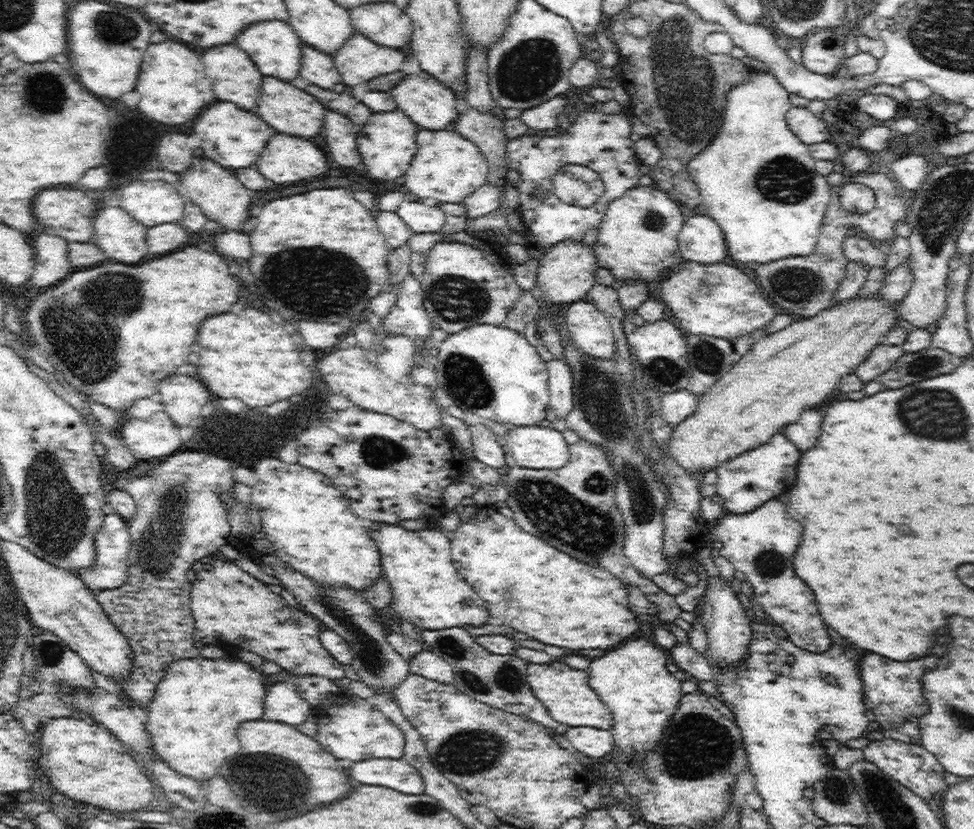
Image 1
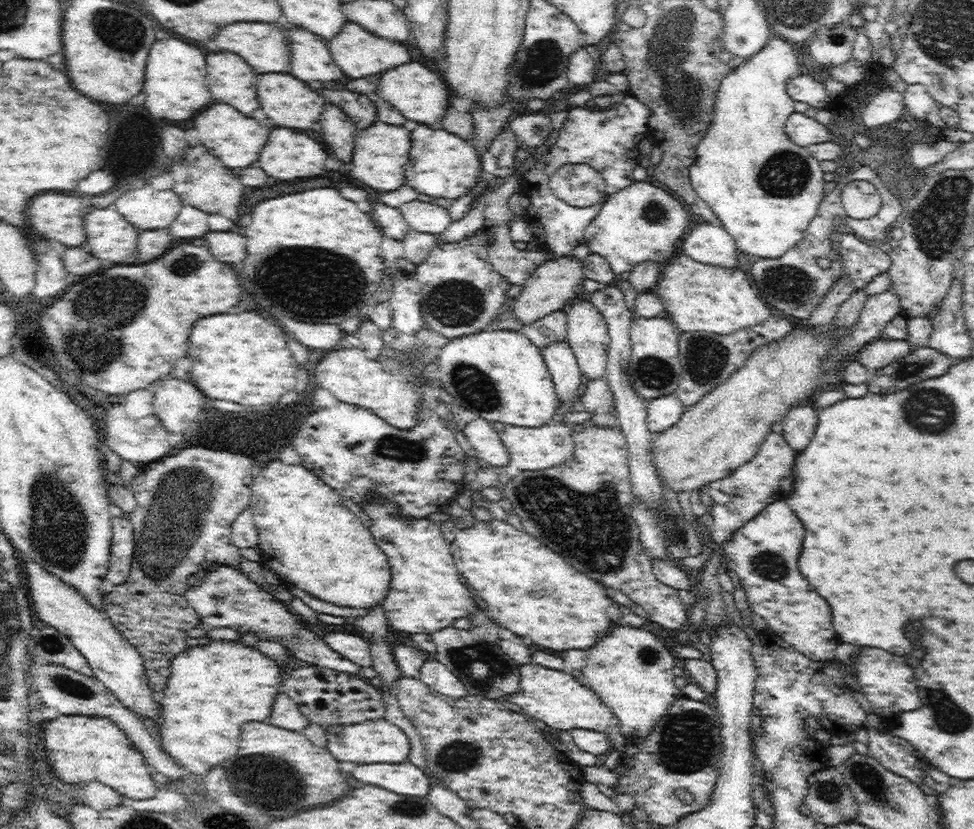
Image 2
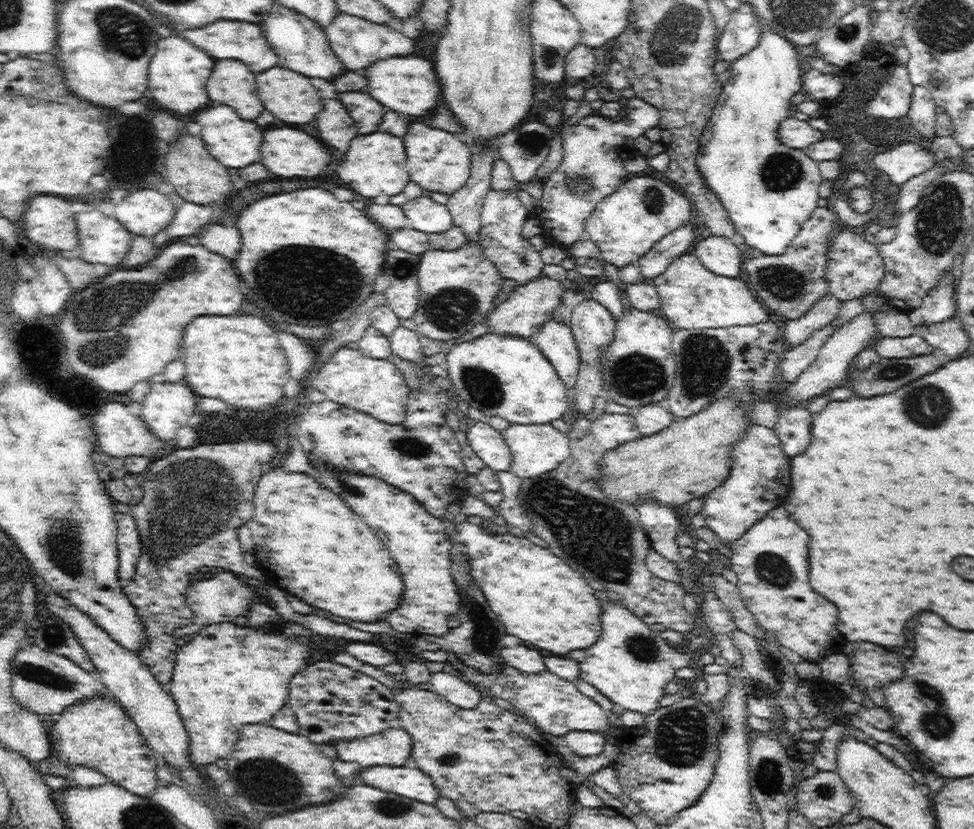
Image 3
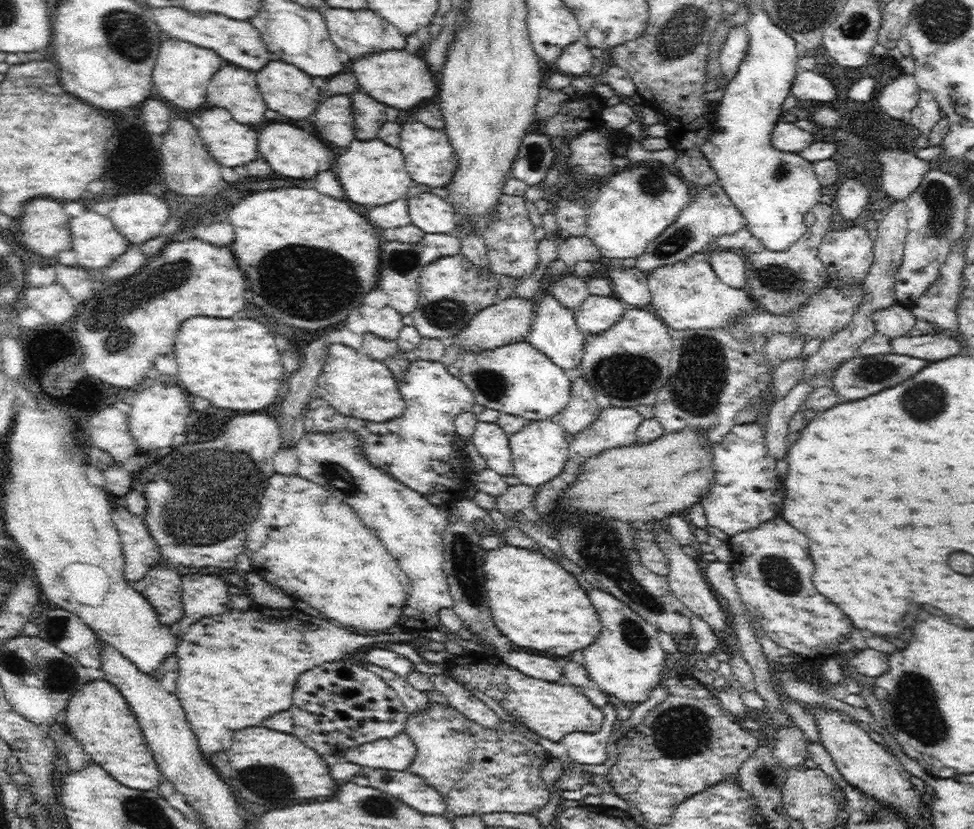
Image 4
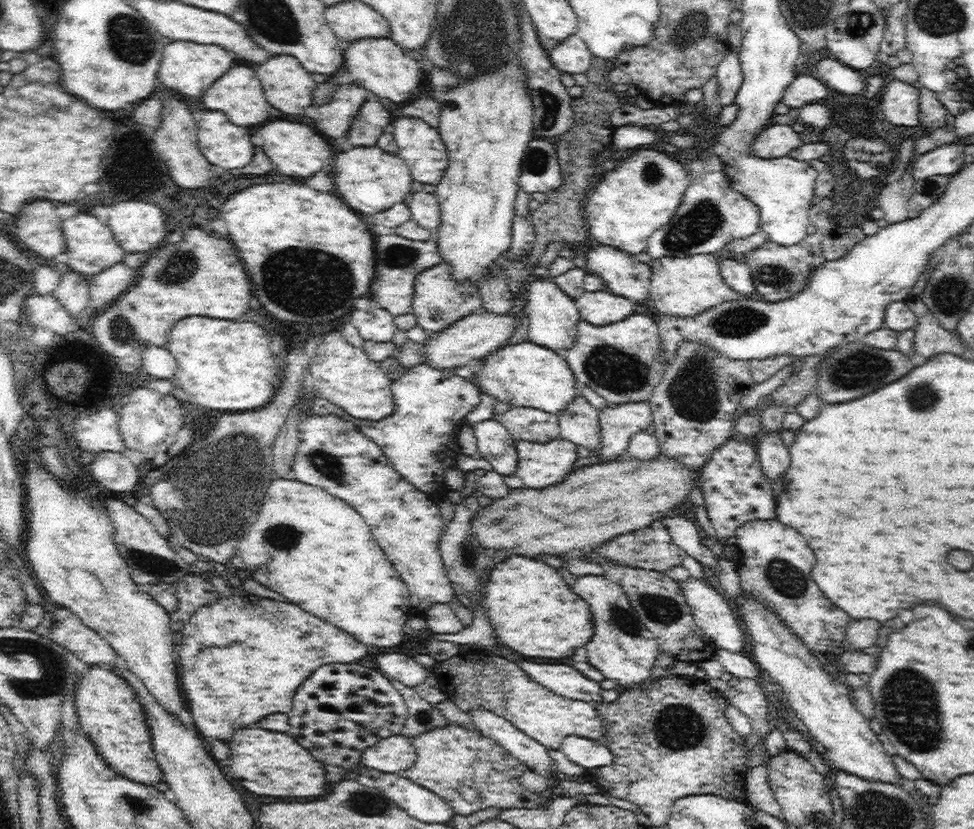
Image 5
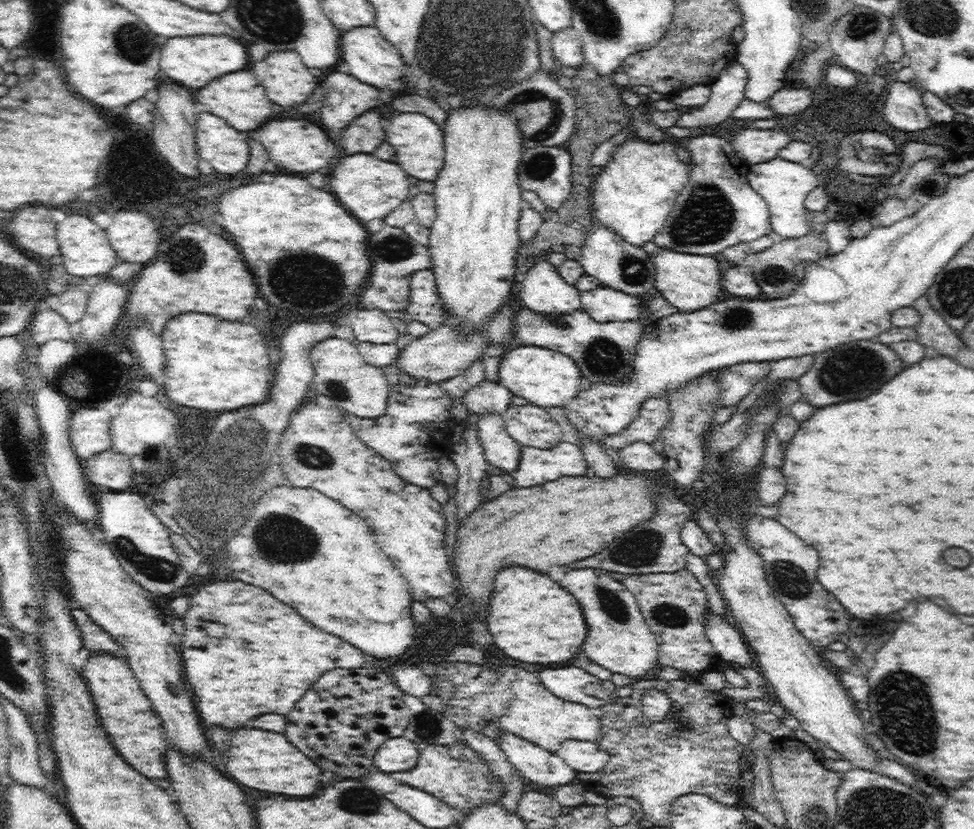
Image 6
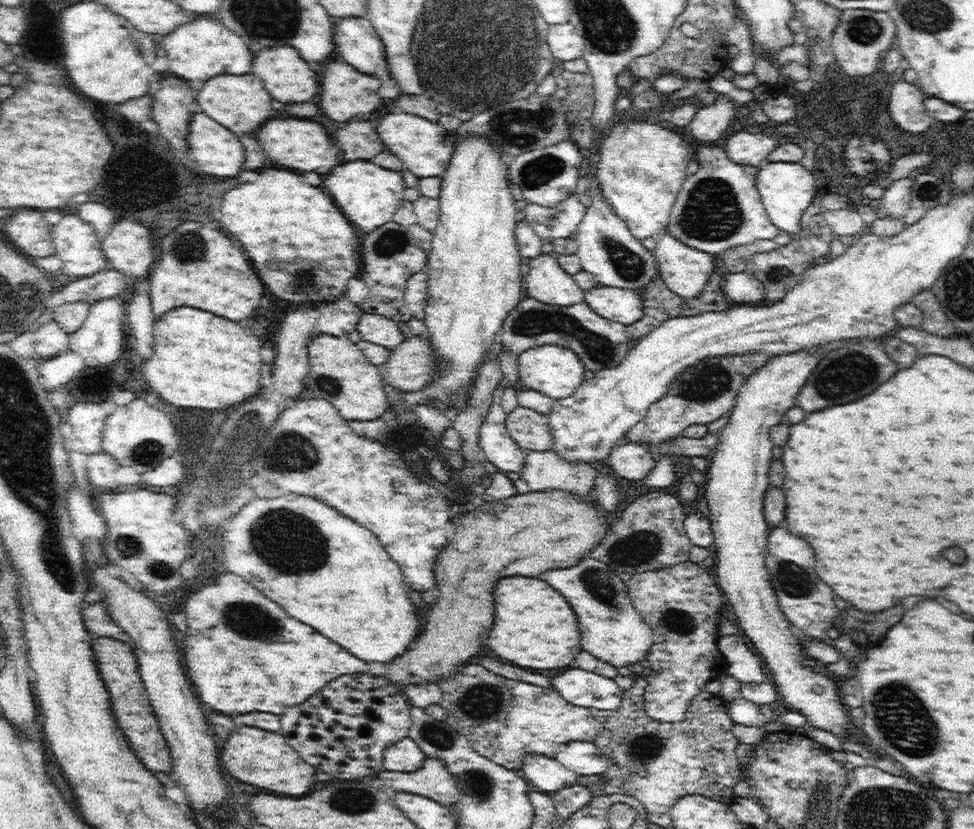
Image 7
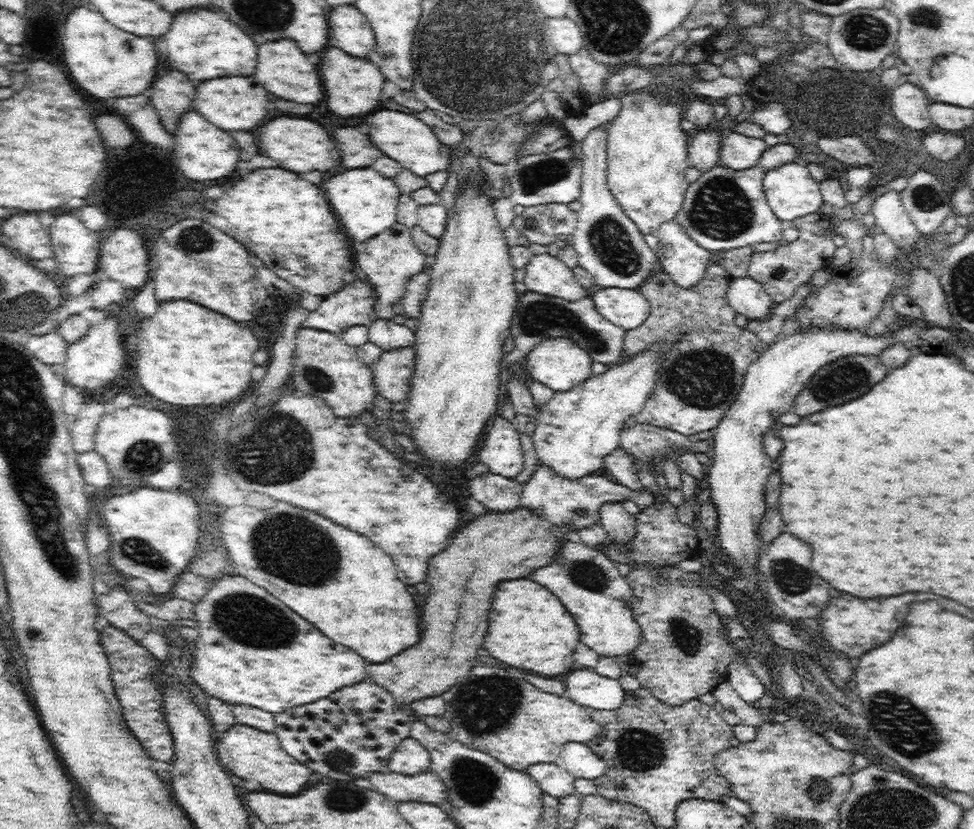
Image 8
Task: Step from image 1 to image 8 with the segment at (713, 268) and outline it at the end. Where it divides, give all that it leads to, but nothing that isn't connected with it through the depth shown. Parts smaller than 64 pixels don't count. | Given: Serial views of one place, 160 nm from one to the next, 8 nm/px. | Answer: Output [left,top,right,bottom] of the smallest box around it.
[654,219,716,288]

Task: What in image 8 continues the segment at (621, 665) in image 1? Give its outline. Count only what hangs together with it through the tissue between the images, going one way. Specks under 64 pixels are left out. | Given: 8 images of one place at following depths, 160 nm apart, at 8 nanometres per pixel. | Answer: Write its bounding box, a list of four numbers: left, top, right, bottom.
[530,540,641,656]

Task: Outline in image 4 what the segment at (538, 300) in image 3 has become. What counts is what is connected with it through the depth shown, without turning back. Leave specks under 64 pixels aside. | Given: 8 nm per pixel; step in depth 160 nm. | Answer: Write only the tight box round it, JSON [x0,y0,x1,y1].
[454,295,536,352]

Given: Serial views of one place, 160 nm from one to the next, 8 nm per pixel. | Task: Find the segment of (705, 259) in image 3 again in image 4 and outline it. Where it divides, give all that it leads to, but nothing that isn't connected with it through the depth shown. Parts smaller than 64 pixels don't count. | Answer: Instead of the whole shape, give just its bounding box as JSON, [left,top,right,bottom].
[709,247,746,288]

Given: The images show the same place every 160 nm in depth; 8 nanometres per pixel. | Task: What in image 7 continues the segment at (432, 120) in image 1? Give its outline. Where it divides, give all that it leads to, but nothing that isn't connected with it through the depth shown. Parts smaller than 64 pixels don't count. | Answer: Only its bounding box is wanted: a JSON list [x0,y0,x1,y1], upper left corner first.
[333,17,389,76]

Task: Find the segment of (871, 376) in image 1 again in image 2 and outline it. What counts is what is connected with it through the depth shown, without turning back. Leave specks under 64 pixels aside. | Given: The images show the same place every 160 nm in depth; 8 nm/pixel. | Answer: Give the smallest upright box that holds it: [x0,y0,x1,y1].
[852,338,914,374]

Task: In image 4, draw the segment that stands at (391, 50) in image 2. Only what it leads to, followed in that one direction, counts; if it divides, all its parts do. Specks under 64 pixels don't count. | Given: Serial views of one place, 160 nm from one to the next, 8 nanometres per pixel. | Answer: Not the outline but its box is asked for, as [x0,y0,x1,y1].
[325,8,406,60]

